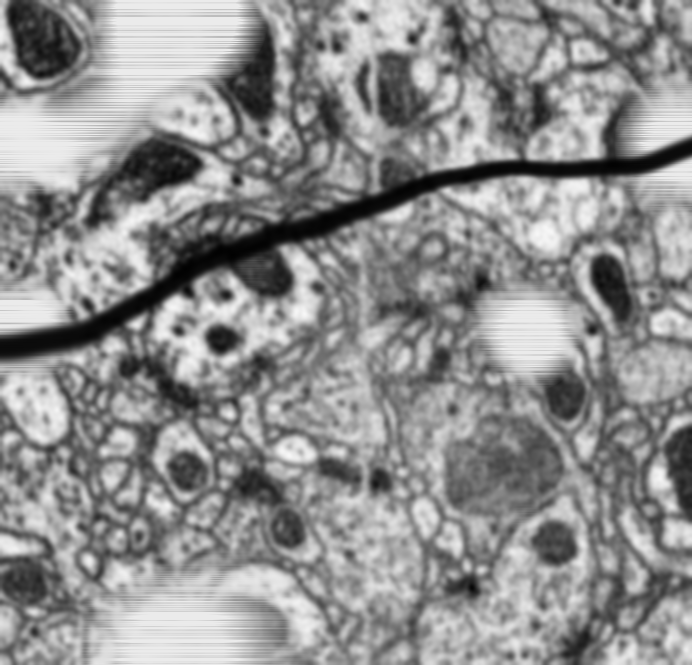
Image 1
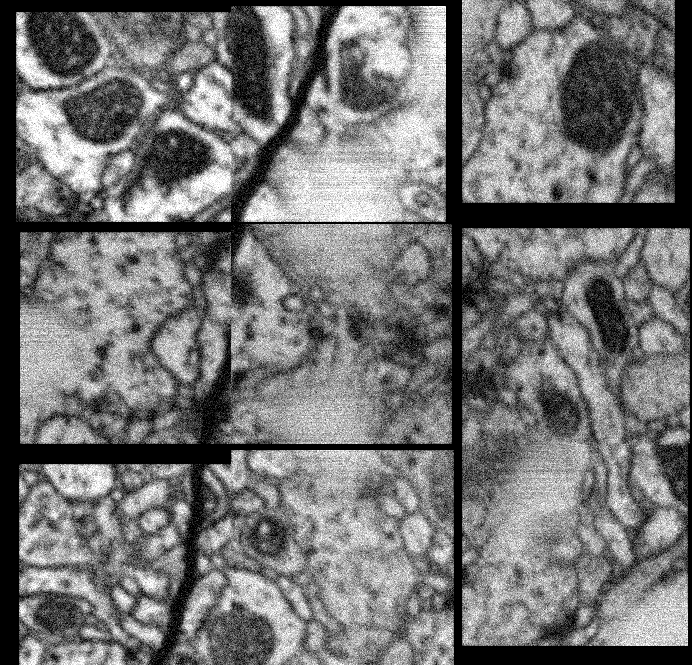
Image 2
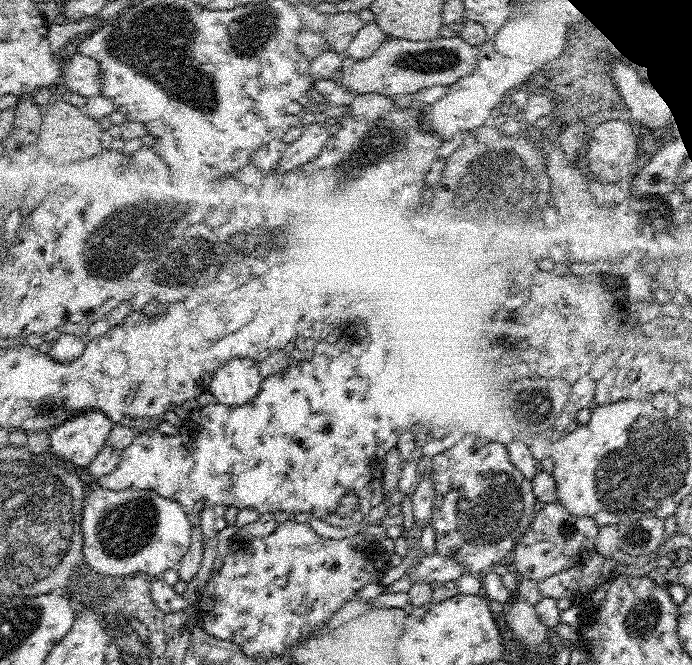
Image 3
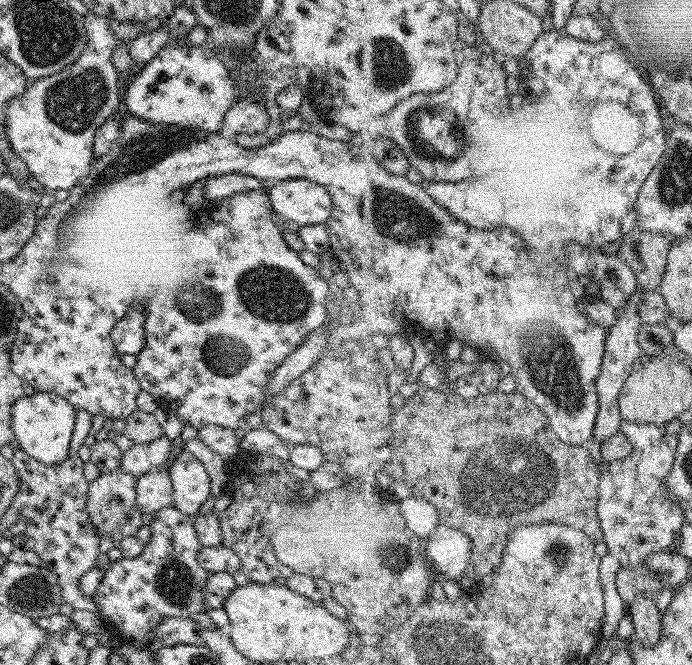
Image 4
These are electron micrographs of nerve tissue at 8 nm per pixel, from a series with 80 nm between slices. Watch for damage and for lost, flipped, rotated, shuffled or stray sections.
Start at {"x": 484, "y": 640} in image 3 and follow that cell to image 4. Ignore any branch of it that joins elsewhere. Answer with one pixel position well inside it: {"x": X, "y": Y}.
{"x": 42, "y": 423}

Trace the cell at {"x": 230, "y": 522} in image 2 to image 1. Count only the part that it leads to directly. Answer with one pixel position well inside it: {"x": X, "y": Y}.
{"x": 201, "y": 516}

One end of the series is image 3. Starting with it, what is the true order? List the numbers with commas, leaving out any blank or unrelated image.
3, 2, 1, 4

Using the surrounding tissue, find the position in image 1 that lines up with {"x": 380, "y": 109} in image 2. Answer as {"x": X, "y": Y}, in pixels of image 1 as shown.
{"x": 419, "y": 128}

